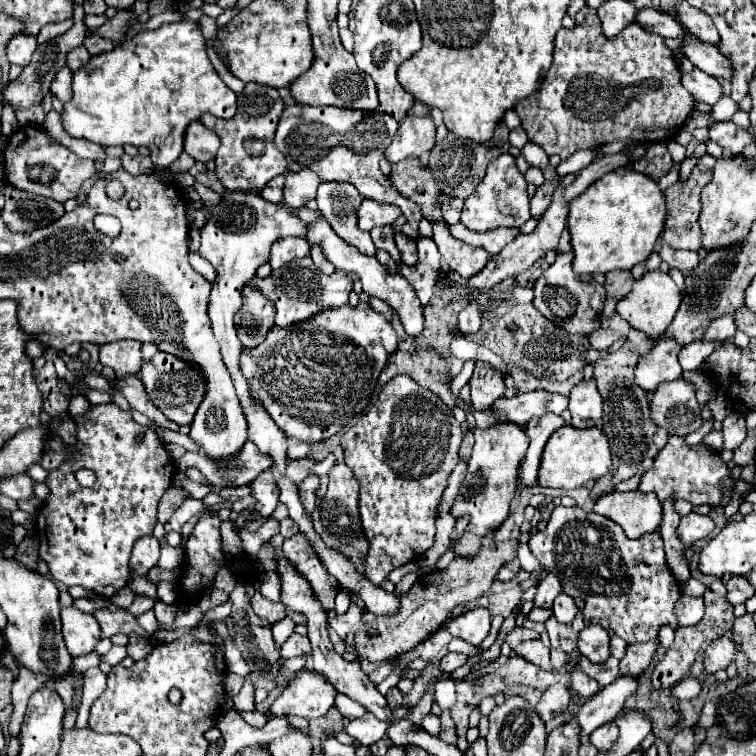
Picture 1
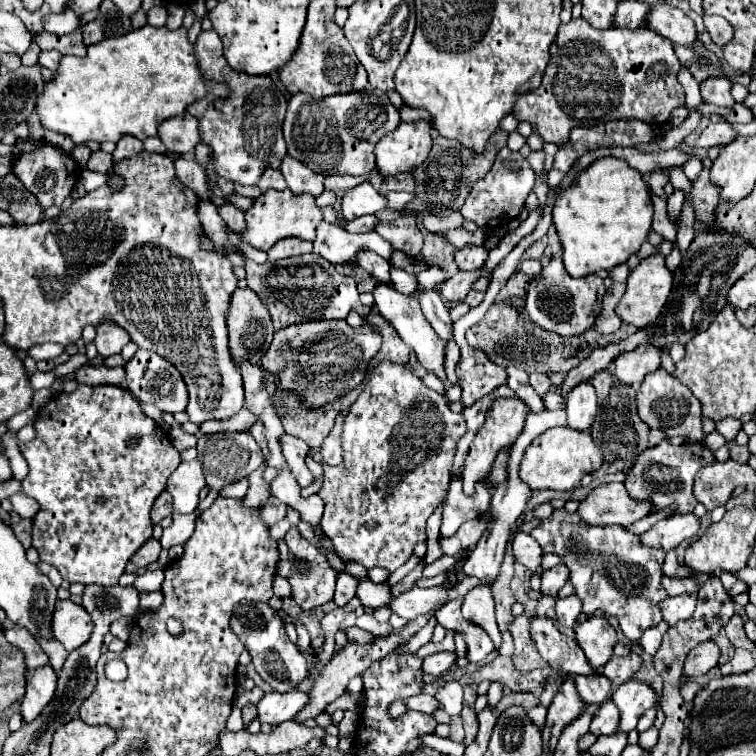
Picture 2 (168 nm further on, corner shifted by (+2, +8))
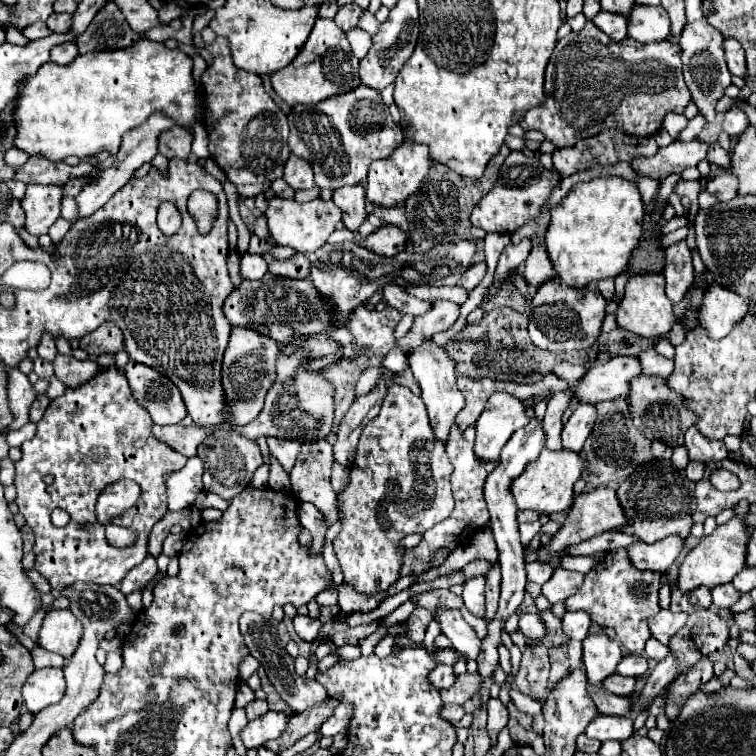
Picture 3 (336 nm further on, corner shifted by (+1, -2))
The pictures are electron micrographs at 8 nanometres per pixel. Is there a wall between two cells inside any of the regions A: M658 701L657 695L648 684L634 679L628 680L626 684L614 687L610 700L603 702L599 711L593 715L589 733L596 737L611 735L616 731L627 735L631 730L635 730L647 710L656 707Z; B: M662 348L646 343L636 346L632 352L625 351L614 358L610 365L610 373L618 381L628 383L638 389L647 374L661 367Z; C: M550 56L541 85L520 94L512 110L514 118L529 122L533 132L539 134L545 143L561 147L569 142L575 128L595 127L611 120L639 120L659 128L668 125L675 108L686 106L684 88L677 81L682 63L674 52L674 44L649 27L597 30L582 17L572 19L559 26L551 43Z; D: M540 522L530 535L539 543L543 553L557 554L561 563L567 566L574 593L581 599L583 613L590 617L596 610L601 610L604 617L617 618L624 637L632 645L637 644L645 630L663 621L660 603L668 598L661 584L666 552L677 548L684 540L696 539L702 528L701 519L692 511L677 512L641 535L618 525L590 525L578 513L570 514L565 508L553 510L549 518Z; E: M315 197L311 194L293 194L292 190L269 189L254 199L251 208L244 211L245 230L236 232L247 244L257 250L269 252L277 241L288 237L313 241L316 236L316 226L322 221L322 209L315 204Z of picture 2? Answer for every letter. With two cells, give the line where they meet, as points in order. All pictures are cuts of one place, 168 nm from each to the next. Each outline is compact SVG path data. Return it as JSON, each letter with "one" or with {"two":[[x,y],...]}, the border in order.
{"A":{"two":[[610,698],[619,714],[616,730]]},"B":"one","C":"one","D":{"two":[[640,535],[639,539],[645,545],[661,548],[665,553]]},"E":"one"}

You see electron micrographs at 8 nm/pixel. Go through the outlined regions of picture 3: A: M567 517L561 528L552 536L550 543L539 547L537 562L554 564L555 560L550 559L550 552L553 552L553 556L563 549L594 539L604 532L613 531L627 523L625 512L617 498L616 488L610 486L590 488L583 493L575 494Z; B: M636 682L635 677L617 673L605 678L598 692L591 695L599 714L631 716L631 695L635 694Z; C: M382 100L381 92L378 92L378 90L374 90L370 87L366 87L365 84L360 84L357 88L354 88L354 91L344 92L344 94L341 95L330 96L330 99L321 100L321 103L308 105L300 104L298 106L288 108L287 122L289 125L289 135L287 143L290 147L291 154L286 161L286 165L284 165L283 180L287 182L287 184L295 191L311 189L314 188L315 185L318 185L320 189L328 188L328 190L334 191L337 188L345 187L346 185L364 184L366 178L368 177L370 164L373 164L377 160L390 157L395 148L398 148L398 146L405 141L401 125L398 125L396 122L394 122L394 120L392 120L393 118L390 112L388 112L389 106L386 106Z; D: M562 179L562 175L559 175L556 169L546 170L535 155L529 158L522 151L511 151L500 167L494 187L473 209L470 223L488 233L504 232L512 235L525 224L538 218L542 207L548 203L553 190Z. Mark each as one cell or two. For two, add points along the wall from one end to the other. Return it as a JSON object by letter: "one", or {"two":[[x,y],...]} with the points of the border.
{"A":"one","B":{"two":[[600,686],[614,694],[630,697]]},"C":{"two":[[291,153],[303,158],[310,165],[315,184]]},"D":"one"}

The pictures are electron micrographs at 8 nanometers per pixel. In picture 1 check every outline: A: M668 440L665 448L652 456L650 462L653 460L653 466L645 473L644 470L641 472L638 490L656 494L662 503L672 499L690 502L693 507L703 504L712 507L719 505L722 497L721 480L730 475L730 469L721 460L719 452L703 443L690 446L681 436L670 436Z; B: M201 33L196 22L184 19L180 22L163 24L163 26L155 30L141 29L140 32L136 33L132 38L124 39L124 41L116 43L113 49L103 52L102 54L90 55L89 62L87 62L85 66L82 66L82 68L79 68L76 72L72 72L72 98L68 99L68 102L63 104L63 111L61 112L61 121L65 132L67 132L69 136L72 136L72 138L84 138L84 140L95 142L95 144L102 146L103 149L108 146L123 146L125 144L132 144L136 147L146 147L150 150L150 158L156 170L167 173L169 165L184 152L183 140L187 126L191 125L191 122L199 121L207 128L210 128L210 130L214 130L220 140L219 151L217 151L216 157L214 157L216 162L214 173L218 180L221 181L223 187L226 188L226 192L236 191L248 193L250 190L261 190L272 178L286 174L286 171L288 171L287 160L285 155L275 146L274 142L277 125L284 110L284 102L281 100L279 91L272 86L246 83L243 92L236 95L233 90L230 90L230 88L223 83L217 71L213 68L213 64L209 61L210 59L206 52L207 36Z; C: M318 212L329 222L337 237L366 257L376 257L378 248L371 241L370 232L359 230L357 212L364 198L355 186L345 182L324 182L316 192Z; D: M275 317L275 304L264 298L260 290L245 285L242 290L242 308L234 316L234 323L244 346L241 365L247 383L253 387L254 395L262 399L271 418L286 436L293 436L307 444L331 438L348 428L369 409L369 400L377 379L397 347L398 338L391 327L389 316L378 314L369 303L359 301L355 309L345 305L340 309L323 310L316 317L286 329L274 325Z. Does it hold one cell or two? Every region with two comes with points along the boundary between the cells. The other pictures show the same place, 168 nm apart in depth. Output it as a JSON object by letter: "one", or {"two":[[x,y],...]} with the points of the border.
{"A":"one","B":{"two":[[238,95],[235,113],[229,118],[216,117],[210,112],[204,112],[198,120]]},"C":"one","D":{"two":[[274,325],[260,344],[253,348],[244,348]]}}

